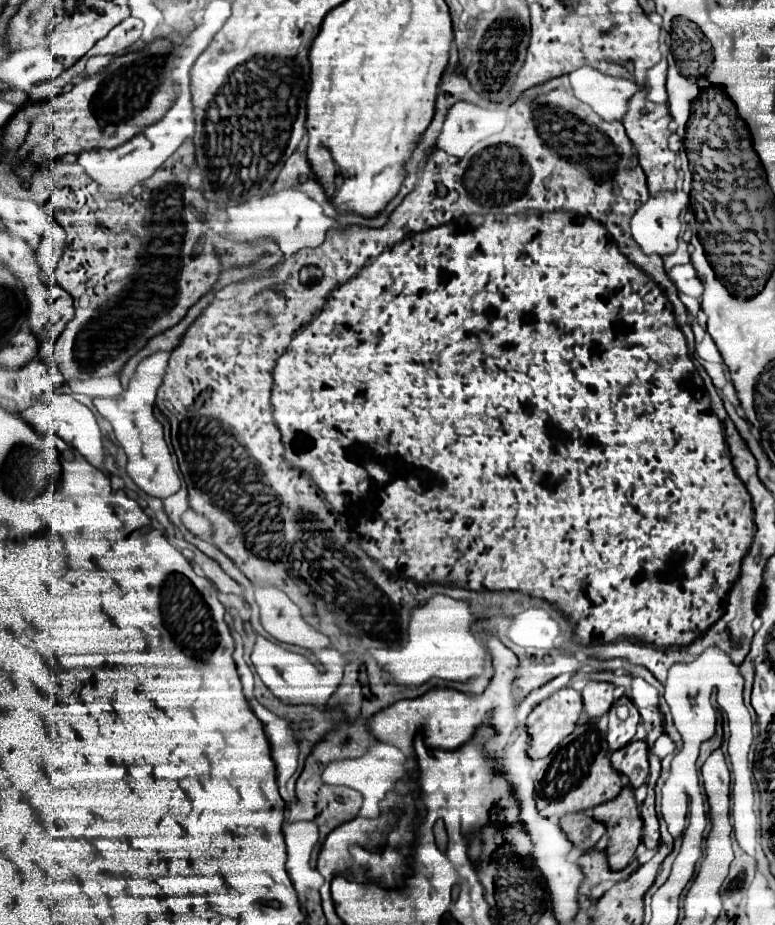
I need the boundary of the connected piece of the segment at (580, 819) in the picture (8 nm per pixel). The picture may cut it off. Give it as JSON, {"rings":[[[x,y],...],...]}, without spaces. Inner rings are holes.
{"rings":[[[584,812],[580,814],[570,814],[560,820],[560,828],[564,834],[568,834],[568,840],[572,846],[580,852],[588,852],[594,848],[594,844],[604,836],[604,826]]]}

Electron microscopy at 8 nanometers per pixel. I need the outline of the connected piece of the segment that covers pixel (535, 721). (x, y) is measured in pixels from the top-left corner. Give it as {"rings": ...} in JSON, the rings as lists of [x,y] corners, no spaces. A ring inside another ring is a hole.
{"rings":[[[562,688],[534,708],[526,720],[526,730],[530,736],[528,756],[532,760],[546,758],[560,740],[572,734],[580,714],[582,696],[574,688]]]}

